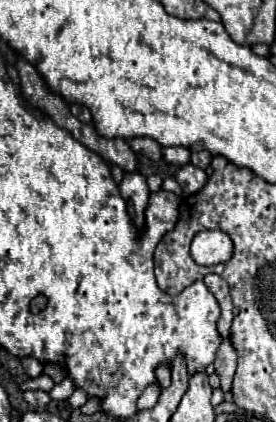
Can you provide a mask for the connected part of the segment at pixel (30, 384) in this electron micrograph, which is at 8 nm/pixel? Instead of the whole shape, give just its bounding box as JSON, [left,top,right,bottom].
[20,374,54,392]

